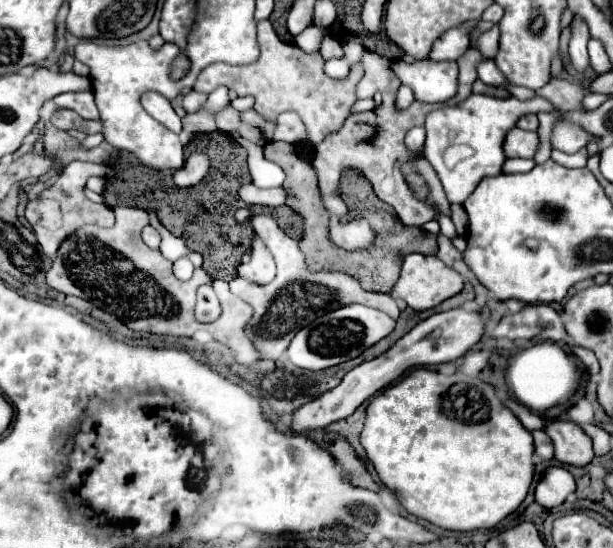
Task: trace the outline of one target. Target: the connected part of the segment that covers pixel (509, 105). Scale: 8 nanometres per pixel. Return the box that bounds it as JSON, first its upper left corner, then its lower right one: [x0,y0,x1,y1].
[425,95,555,203]

